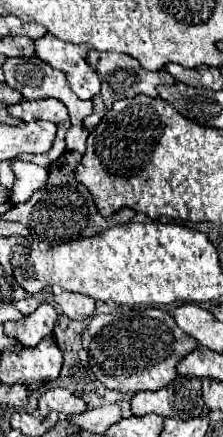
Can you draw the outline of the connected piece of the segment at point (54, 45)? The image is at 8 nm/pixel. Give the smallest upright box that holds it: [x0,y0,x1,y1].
[34,34,100,100]

